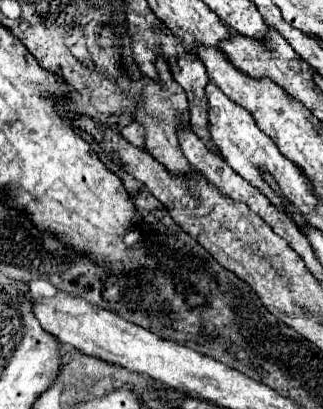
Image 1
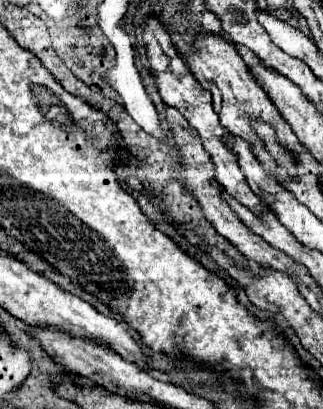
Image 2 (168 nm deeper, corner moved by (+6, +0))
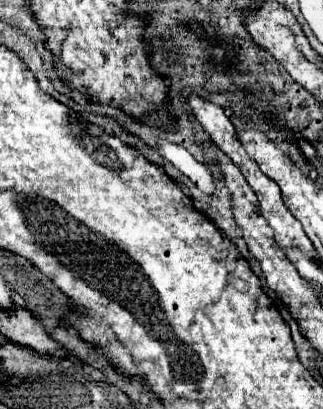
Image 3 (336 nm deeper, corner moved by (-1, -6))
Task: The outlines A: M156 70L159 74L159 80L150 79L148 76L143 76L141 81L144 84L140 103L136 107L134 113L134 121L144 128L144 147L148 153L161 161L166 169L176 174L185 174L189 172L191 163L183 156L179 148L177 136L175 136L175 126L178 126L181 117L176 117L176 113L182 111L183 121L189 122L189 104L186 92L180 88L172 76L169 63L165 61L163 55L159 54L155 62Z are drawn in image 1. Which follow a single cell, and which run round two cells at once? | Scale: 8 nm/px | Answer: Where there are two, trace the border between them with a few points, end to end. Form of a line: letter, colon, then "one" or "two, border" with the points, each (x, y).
A: one

